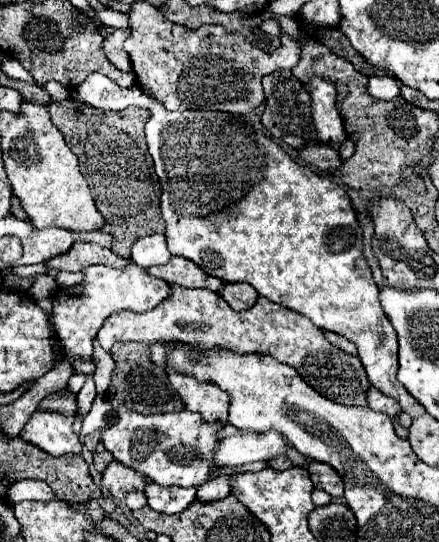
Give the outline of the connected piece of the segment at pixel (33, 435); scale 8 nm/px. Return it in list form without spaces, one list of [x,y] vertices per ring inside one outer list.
[[[37,410],[21,430],[21,438],[51,456],[81,454],[79,434],[73,432],[73,416]]]

